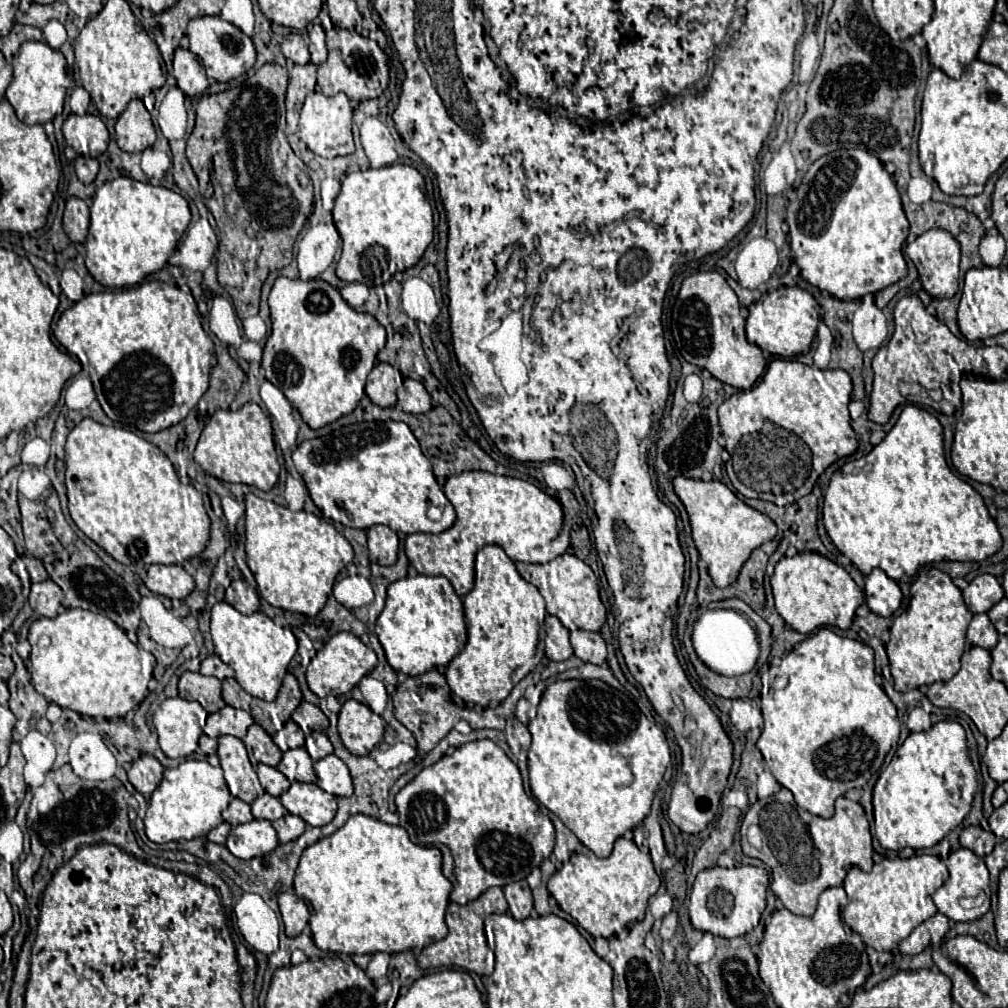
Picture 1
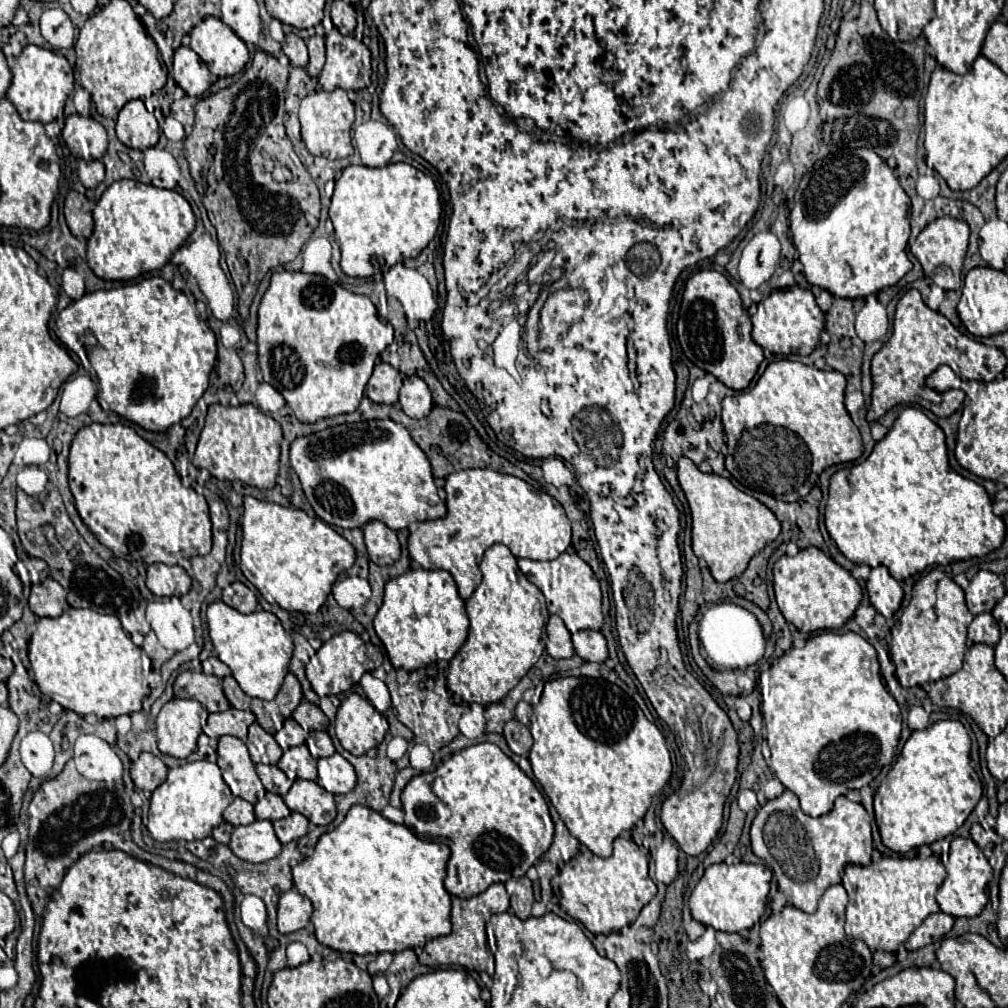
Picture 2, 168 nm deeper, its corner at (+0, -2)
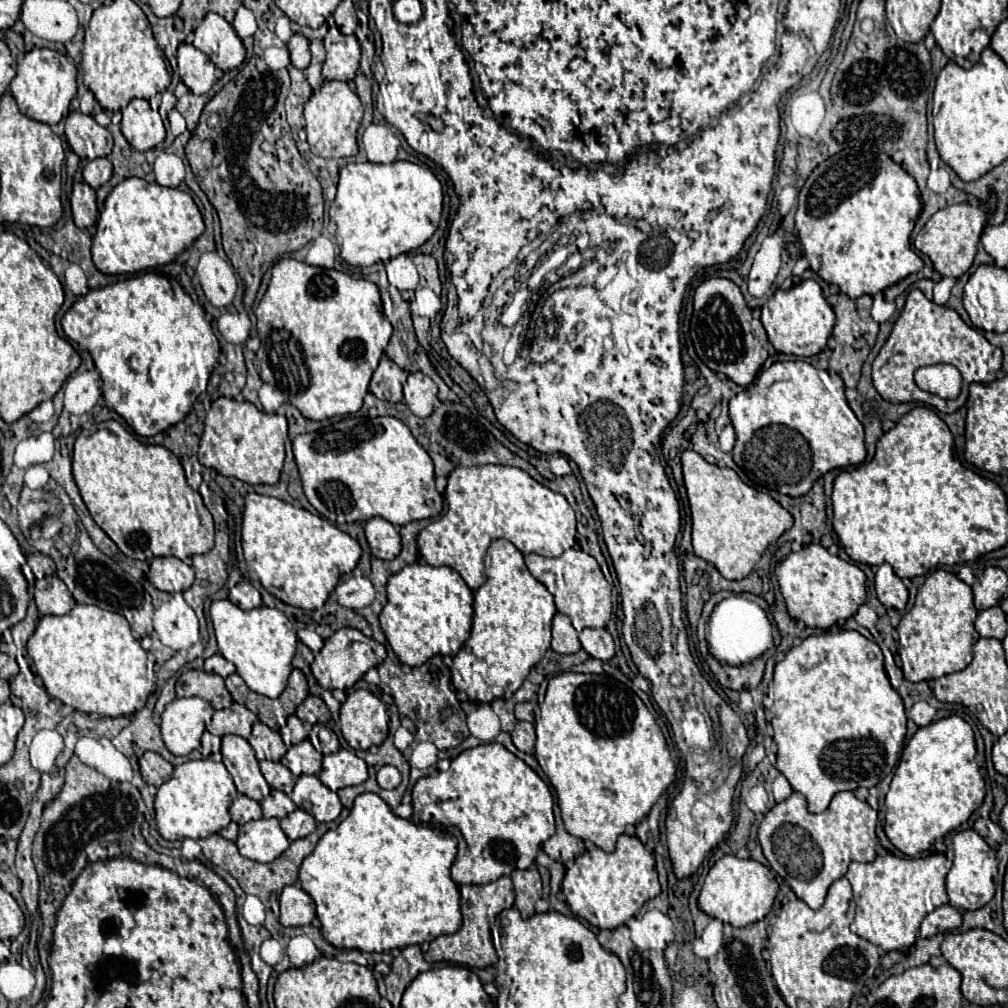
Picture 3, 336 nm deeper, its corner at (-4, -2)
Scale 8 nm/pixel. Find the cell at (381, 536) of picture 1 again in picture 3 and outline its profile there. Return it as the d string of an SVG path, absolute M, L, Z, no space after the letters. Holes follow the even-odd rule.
M373 517L365 523L365 537L371 547L371 553L377 559L389 561L389 559L395 559L401 551L399 531L383 517Z

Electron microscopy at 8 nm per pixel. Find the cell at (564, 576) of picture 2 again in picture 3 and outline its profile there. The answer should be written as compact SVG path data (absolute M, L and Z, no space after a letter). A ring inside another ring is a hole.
M579 547L567 549L559 557L541 557L541 555L525 555L525 565L535 579L539 579L549 593L555 597L557 611L567 615L577 631L585 627L605 627L612 615L613 603L611 585L607 583L599 563Z

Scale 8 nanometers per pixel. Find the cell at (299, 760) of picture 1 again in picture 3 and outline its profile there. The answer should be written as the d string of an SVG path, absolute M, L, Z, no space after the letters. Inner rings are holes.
M309 739L301 741L299 745L289 747L289 751L285 753L285 757L281 759L281 763L285 767L289 767L289 771L299 777L303 773L307 775L317 775L321 771L321 753L315 751L315 747L311 745Z

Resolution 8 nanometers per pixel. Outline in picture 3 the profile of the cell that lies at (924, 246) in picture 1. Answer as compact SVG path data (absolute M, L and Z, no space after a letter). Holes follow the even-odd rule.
M995 191L989 193L989 205L981 203L977 207L969 205L969 203L955 203L955 205L949 205L941 211L937 211L925 225L923 229L919 231L919 235L915 237L915 247L929 255L935 269L943 275L943 277L953 277L953 279L959 279L963 273L967 273L967 269L971 267L973 263L973 257L977 253L977 245L979 245L979 237L981 237L981 231L983 227L987 225L987 219L989 219L989 213L995 211Z

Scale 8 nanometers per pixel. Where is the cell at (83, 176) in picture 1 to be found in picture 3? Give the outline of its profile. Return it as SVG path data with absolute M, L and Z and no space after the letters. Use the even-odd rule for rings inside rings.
M107 157L85 161L83 165L85 183L89 183L93 189L99 189L101 185L105 185L111 179L111 175L113 175L113 165Z

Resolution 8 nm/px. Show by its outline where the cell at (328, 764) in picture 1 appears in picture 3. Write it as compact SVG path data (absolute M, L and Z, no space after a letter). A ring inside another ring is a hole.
M339 749L337 753L323 757L323 771L319 773L319 779L331 791L361 785L367 777L367 763L347 749Z

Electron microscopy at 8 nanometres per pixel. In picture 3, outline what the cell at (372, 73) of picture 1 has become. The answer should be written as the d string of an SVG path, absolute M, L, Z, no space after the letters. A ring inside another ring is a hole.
M331 25L323 39L327 59L323 65L323 77L333 81L351 81L359 69L361 49L355 35L343 35L337 25Z

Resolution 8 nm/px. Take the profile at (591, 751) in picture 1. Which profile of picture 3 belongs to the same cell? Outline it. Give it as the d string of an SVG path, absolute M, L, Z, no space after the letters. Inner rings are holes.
M573 671L555 675L549 681L545 701L541 703L541 719L535 723L535 731L535 759L557 791L567 831L583 841L595 843L607 853L615 849L615 841L625 827L641 821L675 779L675 763L671 761L657 721L627 685L609 675L585 675Z

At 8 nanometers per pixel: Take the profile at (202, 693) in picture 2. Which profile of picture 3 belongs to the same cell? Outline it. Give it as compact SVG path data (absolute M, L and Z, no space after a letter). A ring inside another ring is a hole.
M201 669L185 671L175 685L177 697L201 697L213 705L213 709L225 709L233 703L223 677L209 675Z

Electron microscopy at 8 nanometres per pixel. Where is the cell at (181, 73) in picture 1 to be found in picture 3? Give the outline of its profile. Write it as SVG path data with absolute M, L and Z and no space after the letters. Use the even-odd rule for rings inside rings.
M187 43L179 45L177 63L181 81L195 95L207 93L213 87L213 83L217 81L215 65L211 63L211 59L205 53L195 49L193 45L187 45Z

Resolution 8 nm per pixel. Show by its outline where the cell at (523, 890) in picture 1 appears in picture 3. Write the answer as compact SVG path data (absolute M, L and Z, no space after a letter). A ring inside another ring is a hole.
M531 865L527 871L513 871L511 879L515 885L515 907L523 919L529 919L535 913L535 901L541 897L541 875Z

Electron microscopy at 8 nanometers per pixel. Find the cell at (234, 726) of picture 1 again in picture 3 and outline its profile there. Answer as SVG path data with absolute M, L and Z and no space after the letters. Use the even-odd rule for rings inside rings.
M233 703L231 707L213 713L213 719L207 729L209 729L209 733L219 735L219 737L233 733L243 739L249 739L251 727L255 721L257 721L257 715L253 711L249 711L247 707L243 707L239 703Z

